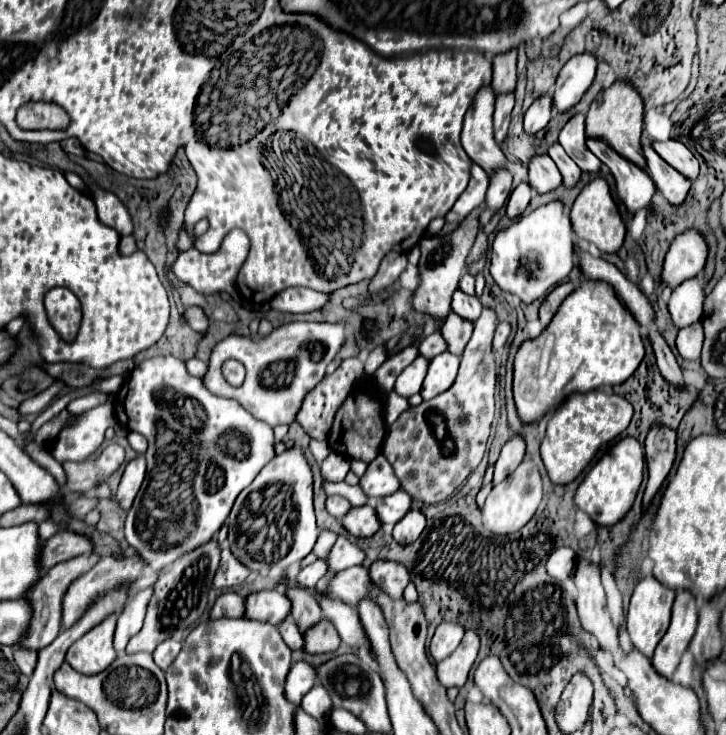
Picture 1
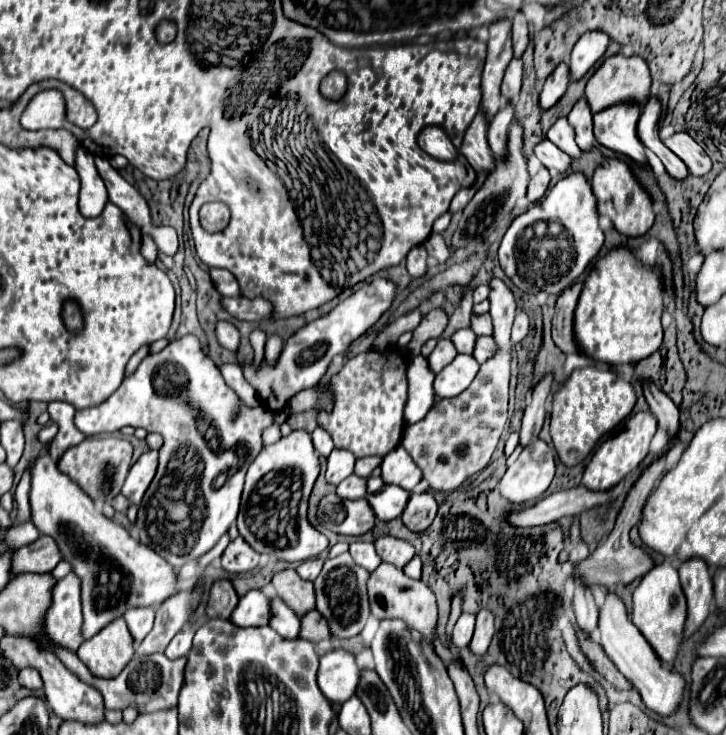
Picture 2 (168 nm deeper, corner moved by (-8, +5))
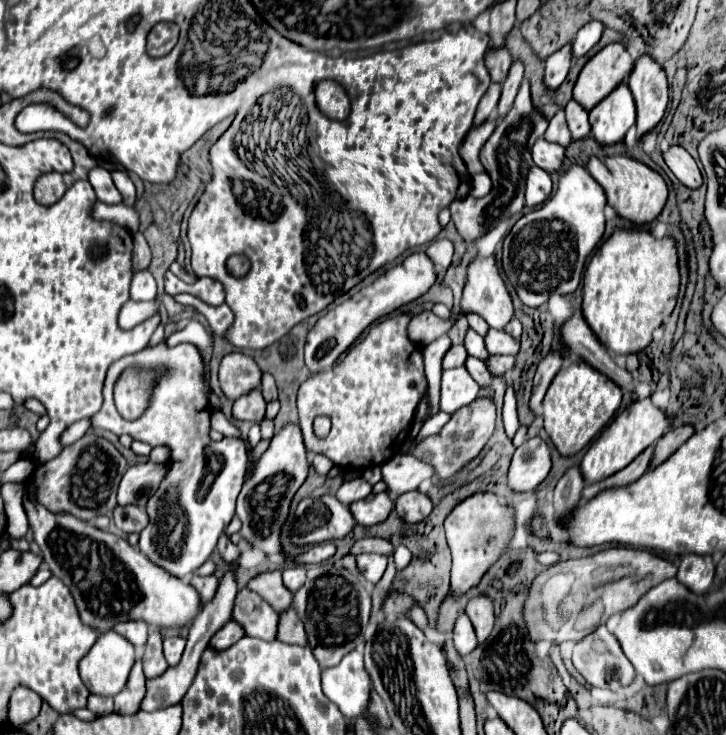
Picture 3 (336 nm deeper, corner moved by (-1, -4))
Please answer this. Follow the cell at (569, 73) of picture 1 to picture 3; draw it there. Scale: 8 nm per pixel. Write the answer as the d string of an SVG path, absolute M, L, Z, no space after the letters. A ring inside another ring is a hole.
M596 20L594 22L588 22L584 28L580 28L576 40L572 42L572 56L574 58L580 58L592 46L596 46L598 40L600 40L600 36L602 36L602 30L604 30L604 26L600 22L596 22Z

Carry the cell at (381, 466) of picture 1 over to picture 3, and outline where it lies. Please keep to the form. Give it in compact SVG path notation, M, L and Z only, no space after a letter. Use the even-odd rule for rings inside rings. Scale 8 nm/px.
M396 454L388 462L382 464L382 480L386 482L388 490L396 496L402 496L410 490L416 490L418 484L426 478L430 478L434 472L428 468L428 464L416 460L408 454Z

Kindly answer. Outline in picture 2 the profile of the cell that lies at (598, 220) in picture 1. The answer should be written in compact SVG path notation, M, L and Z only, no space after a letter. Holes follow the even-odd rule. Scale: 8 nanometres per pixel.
M607 159L603 165L597 167L597 171L591 179L591 185L593 185L593 193L599 201L599 213L611 217L617 231L631 235L631 237L637 237L637 235L643 235L651 229L651 225L655 221L653 199L647 193L647 189L637 181L637 177L633 175L631 167L625 161Z

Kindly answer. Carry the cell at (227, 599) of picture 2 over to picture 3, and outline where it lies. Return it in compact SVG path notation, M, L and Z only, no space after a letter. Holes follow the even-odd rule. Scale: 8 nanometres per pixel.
M212 574L212 576L192 576L192 580L190 580L190 584L196 588L196 592L200 594L200 602L202 602L202 606L204 604L208 604L212 598L214 598L214 594L216 594L216 590L218 590L218 584L220 584L220 580Z

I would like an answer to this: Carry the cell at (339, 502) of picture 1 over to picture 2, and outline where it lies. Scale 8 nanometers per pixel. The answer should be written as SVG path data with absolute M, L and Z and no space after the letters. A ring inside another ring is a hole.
M349 475L337 485L337 495L343 499L361 499L367 495L367 477Z

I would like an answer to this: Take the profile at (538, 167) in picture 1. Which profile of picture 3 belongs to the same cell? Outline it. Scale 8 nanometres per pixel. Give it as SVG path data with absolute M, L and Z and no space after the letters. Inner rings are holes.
M538 140L532 148L532 160L538 168L546 172L556 172L562 166L564 160L564 148L558 148L556 144L548 144L546 140Z

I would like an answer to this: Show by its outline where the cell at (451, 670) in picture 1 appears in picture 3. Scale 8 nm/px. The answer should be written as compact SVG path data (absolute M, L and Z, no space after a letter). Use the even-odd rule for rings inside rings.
M476 596L468 602L466 606L466 614L476 630L478 642L484 642L494 626L494 608L492 608L492 600L488 600L488 596Z

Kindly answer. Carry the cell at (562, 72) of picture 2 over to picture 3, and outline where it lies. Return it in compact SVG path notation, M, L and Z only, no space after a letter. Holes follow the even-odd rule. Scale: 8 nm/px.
M570 44L560 48L556 54L552 54L546 60L546 68L544 68L544 84L548 90L558 90L562 86L562 82L568 76L568 68L570 68Z

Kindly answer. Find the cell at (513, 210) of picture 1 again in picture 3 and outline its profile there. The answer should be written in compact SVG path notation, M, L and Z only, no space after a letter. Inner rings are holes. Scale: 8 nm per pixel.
M532 166L526 180L526 206L536 208L540 206L552 192L552 182L548 172L538 166Z

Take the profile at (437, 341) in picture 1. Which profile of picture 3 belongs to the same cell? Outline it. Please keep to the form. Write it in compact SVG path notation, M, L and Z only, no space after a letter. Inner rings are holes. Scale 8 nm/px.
M466 356L464 366L466 366L466 370L470 372L470 376L472 376L480 386L488 386L488 384L490 384L490 378L492 378L492 376L488 374L488 370L486 370L486 366L484 366L482 360L478 360L476 356Z

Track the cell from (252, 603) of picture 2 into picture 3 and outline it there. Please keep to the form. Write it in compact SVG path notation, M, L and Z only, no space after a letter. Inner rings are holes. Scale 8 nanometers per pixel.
M228 620L214 636L212 636L212 640L210 640L210 644L214 646L214 648L220 648L220 650L224 650L224 648L228 648L228 646L232 646L236 640L240 640L244 636L244 628L242 628L242 624L238 624L236 620Z

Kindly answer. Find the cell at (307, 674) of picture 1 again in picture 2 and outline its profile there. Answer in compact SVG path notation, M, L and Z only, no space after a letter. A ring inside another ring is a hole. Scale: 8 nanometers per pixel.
M335 649L325 655L319 665L317 681L329 701L345 703L355 695L361 681L361 669L355 663L355 655L345 649Z

